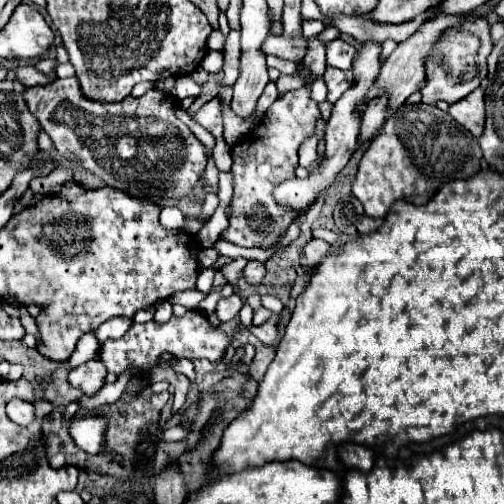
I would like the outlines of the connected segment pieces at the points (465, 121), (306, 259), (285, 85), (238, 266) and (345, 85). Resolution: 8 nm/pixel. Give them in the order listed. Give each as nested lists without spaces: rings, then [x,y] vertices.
[[[478,88],[474,92],[470,92],[466,98],[462,98],[460,102],[452,104],[448,108],[448,114],[468,132],[472,132],[472,136],[480,136],[484,130],[484,88]]]
[[[310,240],[302,250],[302,264],[304,266],[316,266],[322,258],[330,254],[330,244],[324,240]]]
[[[293,74],[293,75],[280,75],[280,80],[276,82],[276,88],[278,88],[278,98],[282,96],[282,94],[286,94],[288,90],[296,90],[303,86],[305,86],[306,83],[300,76]]]
[[[236,258],[232,264],[224,266],[224,268],[222,268],[222,274],[226,276],[226,280],[234,284],[234,282],[240,278],[240,274],[242,274],[242,268],[246,266],[246,262],[248,262],[246,258]]]
[[[326,66],[326,72],[324,72],[324,82],[328,86],[328,96],[326,100],[328,102],[336,102],[348,88],[350,88],[350,82],[352,82],[352,74],[350,70],[338,70],[338,68],[330,68]]]

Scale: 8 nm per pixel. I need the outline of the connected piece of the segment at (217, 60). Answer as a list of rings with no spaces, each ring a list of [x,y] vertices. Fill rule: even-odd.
[[[208,52],[208,56],[202,62],[202,68],[208,70],[210,74],[218,72],[222,68],[222,54],[220,52]]]

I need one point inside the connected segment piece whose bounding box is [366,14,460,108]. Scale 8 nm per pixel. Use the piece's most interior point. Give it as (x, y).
(402, 73)

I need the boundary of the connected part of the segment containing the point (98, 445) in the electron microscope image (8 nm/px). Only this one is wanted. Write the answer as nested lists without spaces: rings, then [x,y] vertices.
[[[84,416],[72,420],[68,432],[80,450],[88,454],[100,454],[106,448],[106,424],[108,422],[104,416]]]

